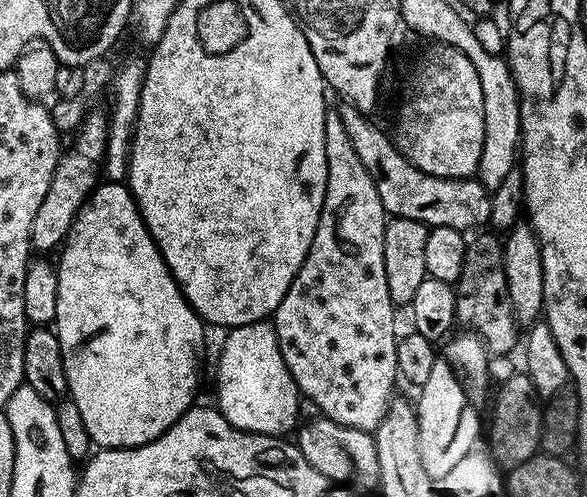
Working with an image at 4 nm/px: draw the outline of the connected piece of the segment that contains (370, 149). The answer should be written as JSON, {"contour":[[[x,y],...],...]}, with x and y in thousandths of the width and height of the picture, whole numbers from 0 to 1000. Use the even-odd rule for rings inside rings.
{"contour":[[[583,209],[578,219],[584,256],[598,272],[598,288],[612,312],[612,328],[625,336],[639,384],[646,384],[646,408],[652,408],[664,439],[707,441],[733,457],[775,457],[787,465],[811,463],[833,453],[836,433],[836,388],[825,380],[818,364],[806,356],[743,356],[714,344],[687,314],[661,266],[641,260],[630,237],[605,215]],[[811,453],[819,453],[813,455]]]}

